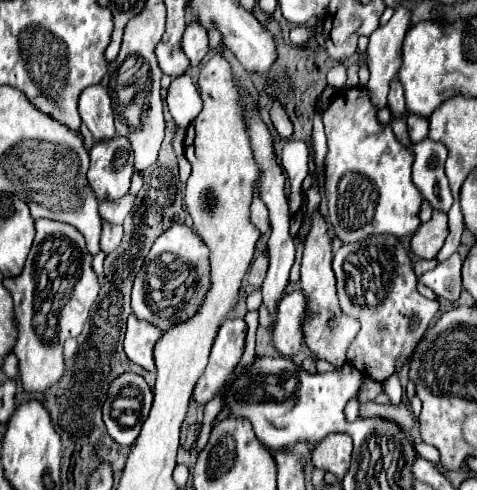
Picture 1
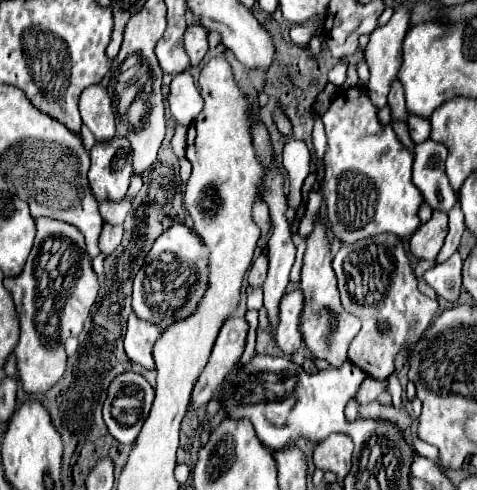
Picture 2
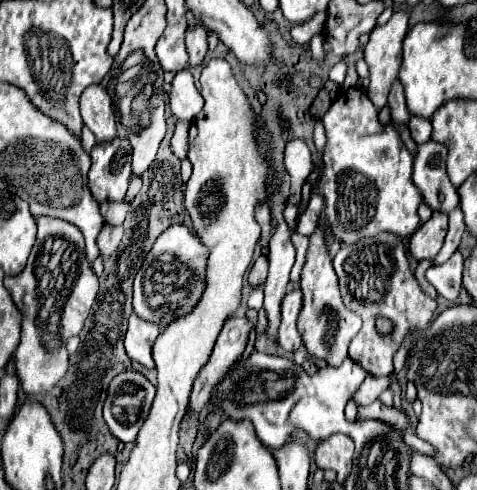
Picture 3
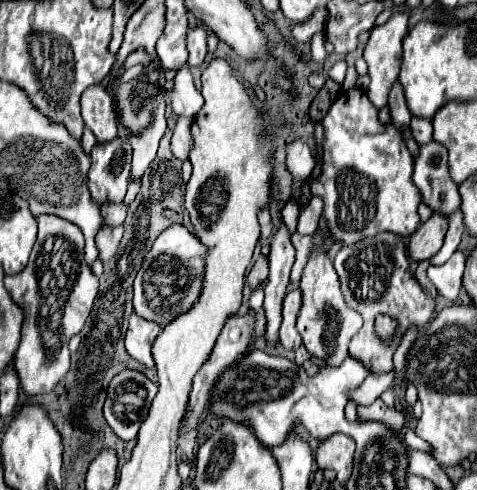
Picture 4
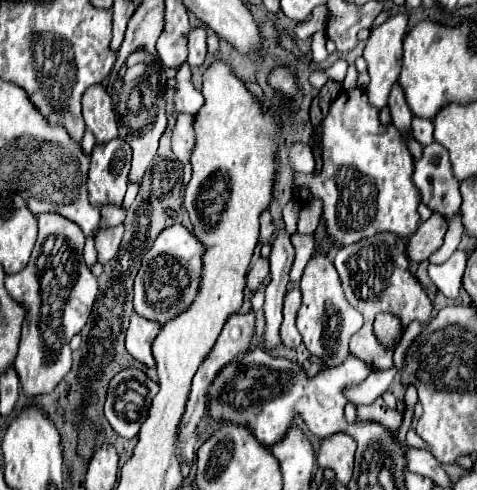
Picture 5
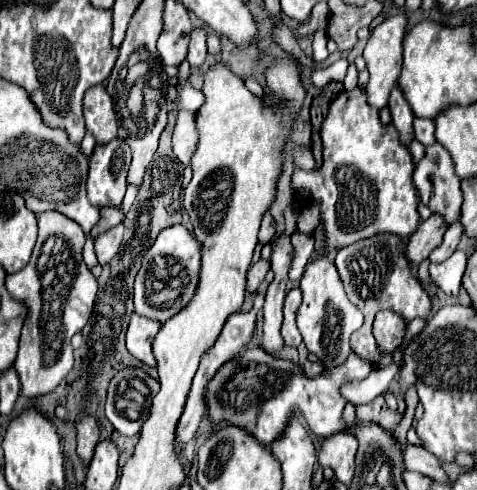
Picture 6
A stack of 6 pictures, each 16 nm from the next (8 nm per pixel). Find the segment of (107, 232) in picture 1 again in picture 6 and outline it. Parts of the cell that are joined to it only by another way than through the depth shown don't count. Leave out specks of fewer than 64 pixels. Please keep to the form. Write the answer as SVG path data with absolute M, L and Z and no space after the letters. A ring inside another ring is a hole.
M118 224L116 228L110 228L108 232L104 232L96 238L96 256L102 266L108 264L116 256L116 252L120 250L122 234L124 234L124 226Z

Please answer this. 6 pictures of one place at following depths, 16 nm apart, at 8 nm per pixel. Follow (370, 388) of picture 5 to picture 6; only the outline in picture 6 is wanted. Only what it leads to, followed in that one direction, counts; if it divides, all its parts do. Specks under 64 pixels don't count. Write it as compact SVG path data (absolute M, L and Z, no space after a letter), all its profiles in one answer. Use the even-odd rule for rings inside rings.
M394 362L386 370L372 370L364 380L344 382L340 392L346 398L346 402L352 402L354 406L356 404L368 404L390 386L390 382L396 374L398 374L398 366Z

